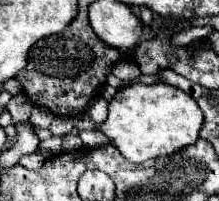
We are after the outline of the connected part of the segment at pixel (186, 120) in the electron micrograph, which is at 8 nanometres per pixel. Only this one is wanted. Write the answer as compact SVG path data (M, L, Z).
M133 83L119 89L111 97L109 115L103 125L95 125L87 114L76 116L73 121L78 131L100 130L127 161L143 163L147 159L155 159L159 155L167 155L195 143L203 125L203 113L197 101L177 87L165 83Z

